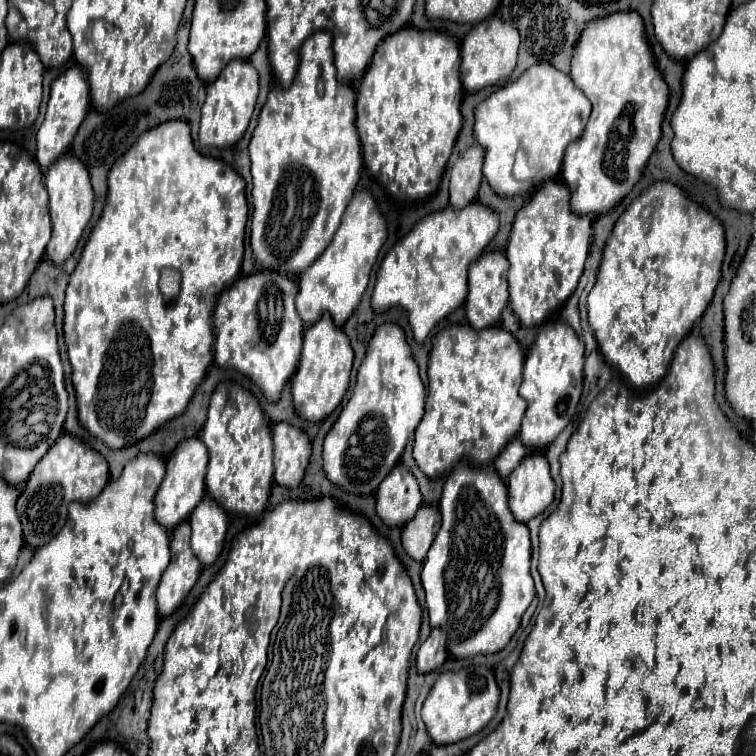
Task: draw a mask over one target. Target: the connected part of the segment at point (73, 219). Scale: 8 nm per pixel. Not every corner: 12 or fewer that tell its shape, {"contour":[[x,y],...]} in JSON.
{"contour":[[78,158],[44,174],[52,238],[62,264],[92,218],[94,192]]}

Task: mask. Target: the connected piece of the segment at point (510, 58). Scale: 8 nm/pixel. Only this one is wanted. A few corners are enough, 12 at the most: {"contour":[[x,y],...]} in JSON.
{"contour":[[490,16],[462,40],[460,78],[478,92],[508,78],[520,36]]}

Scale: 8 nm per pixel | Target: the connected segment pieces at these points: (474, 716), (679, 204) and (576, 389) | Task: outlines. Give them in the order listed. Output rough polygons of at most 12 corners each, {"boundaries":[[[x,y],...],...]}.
{"boundaries":[[[492,670],[444,672],[422,706],[428,736],[454,744],[496,714]],[[670,182],[616,220],[588,294],[606,364],[656,384],[722,276]],[[546,324],[524,362],[518,432],[544,450],[582,396],[584,342]]]}

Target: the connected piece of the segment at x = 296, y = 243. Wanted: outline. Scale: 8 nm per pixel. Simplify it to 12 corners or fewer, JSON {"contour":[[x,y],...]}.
{"contour":[[330,32],[270,92],[248,146],[250,244],[300,276],[362,168]]}

